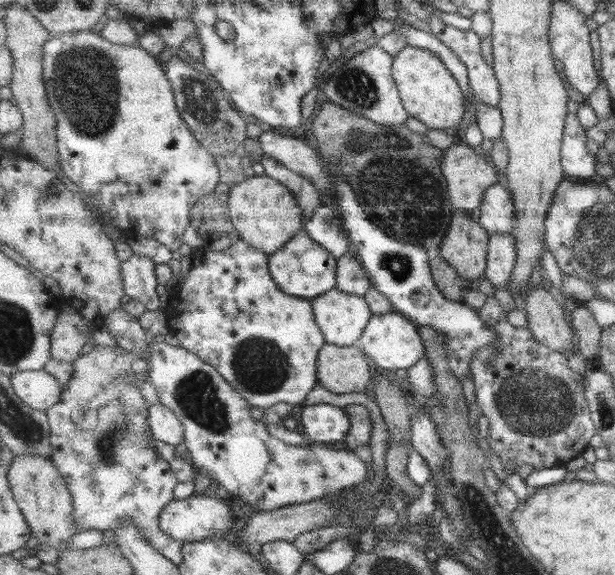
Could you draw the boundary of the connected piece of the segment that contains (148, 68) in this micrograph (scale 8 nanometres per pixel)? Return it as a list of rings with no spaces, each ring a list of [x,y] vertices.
[[[91,30],[69,32],[61,35],[53,35],[44,45],[44,78],[48,92],[48,100],[56,111],[58,119],[58,150],[60,151],[60,165],[64,176],[69,178],[75,186],[90,197],[93,205],[107,215],[117,228],[133,229],[142,237],[152,238],[163,243],[169,249],[175,251],[183,245],[183,235],[187,227],[191,225],[193,207],[204,198],[205,195],[216,191],[221,182],[221,171],[216,163],[216,156],[209,151],[181,117],[176,104],[176,94],[173,91],[172,83],[168,78],[159,59],[145,48],[138,45],[125,45],[110,42],[100,33]]]

